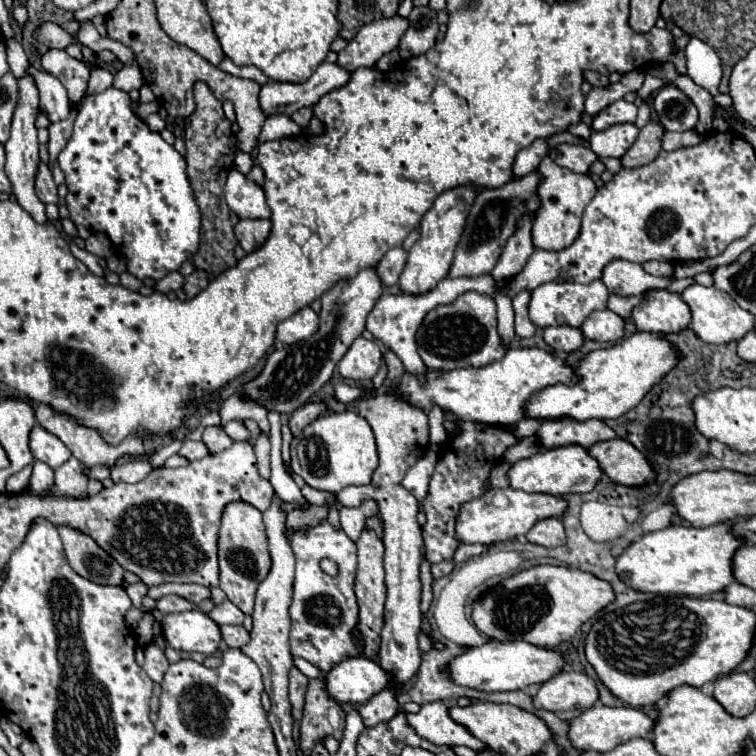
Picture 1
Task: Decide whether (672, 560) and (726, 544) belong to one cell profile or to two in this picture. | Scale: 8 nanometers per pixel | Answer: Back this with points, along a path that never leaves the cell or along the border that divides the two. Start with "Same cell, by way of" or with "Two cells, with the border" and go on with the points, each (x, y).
Same cell, by way of (699, 560)

